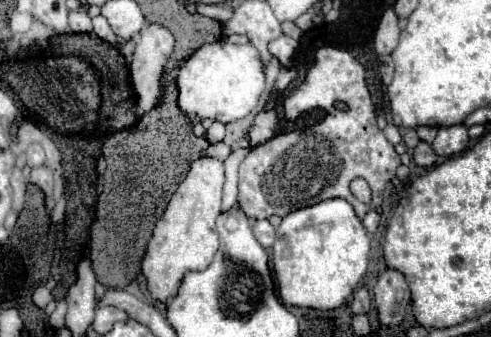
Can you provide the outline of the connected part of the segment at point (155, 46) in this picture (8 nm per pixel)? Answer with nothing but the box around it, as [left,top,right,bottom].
[130,23,174,115]

